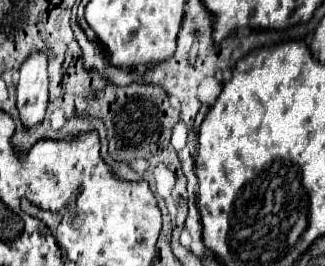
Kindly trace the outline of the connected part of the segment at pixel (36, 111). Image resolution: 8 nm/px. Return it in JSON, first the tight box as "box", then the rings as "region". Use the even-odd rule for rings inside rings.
{"box":[16,53,48,129],"region":[[[32,53],[20,67],[16,97],[22,125],[26,129],[40,125],[44,121],[48,105],[48,73],[46,57],[42,53]]]}

